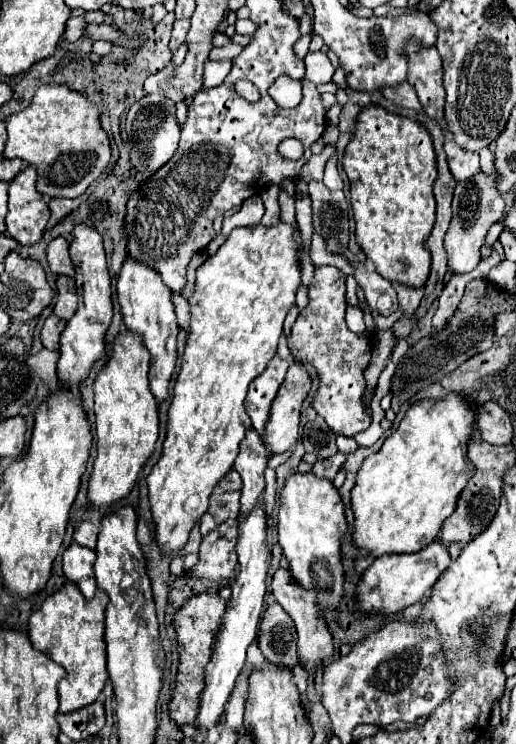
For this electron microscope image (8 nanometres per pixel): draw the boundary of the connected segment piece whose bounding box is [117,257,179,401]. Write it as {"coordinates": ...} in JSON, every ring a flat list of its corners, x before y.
{"coordinates":[[127,257,117,275,117,297,121,305,121,315,129,331,139,333,145,341,145,347,151,353,151,369,149,369,149,387,157,401,163,401,169,395,169,379,173,375,177,363,177,317,171,303,171,291,163,285,163,279,155,269,147,269,147,265,139,265,139,261,131,261]]}

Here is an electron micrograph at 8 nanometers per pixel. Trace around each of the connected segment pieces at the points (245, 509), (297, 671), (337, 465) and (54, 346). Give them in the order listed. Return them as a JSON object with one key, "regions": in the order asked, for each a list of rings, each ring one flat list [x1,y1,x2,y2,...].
{"regions":[[[251,429,247,437,241,441,241,451,233,463,233,469,243,479,239,517,251,513,251,509,255,509,255,505,259,503,259,497,265,491,265,479,263,479,265,467,267,467,267,451,261,443,261,437,255,433,255,429]],[[296,665,295,667,291,668,291,672,293,673,296,680,296,685,298,684,297,688,299,690,299,693,304,694,307,689,307,672,301,665]],[[337,453,335,457,329,457,329,459,319,459,315,465,313,465,313,473,317,477,325,477,325,479,333,479,337,475,337,471,343,467,345,463,345,453]],[[49,315,45,319,45,325,41,329,41,343,51,349,51,351,57,351,59,349,59,333,63,331,65,327,65,321,55,317,55,315]]]}

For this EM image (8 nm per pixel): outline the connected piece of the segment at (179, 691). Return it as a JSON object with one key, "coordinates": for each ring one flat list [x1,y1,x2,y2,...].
{"coordinates":[[197,593,193,595,173,617,173,627,177,633,179,643,179,669,177,669,177,681,173,685,173,697,169,701,169,717,181,727,181,725,195,725,197,719,197,707,199,707,199,695,203,691,205,679,205,665,211,659,213,653,213,641,217,637,217,629,221,625,221,615,225,613,227,601,221,599,217,593]]}

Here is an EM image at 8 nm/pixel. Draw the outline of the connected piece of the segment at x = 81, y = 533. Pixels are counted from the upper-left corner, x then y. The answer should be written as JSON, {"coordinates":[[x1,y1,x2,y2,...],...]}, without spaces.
{"coordinates":[[81,521,73,533,73,539,83,545,83,547,89,547,89,549,95,549,95,543,97,543,97,533,99,533,99,527,89,523,89,521]]}

